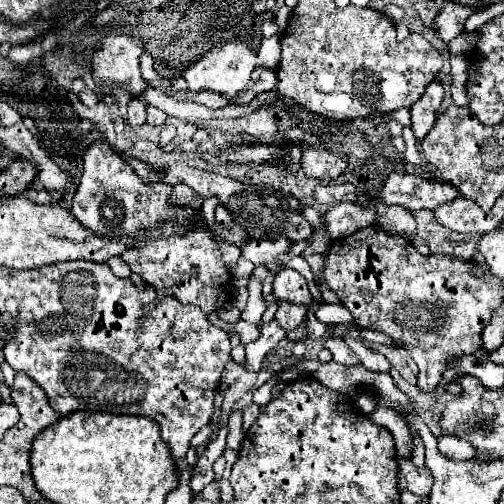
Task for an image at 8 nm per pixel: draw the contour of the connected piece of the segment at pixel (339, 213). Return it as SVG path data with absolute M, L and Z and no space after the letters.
M339 203L325 213L325 227L333 239L353 235L355 231L373 225L375 221L375 203L369 209L361 209L355 203Z

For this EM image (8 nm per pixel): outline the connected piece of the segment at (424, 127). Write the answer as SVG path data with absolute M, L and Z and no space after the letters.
M433 79L423 97L411 105L411 121L413 121L413 133L415 137L421 141L433 127L435 123L435 115L437 115L437 109L441 107L441 101L443 101L443 85L439 79Z

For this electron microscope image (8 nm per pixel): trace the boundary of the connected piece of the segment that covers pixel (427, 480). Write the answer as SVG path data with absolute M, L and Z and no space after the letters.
M401 457L397 459L397 465L399 465L399 475L407 479L407 489L411 493L415 493L415 495L429 495L429 491L433 487L433 479L431 479L429 469L413 467L411 461L403 461Z

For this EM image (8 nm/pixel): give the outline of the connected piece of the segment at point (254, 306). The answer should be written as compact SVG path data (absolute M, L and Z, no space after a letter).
M263 265L255 267L255 277L249 281L249 301L245 311L241 311L241 319L253 325L259 325L262 315L266 311L265 299L262 294L263 279L269 275L271 271L267 271Z

